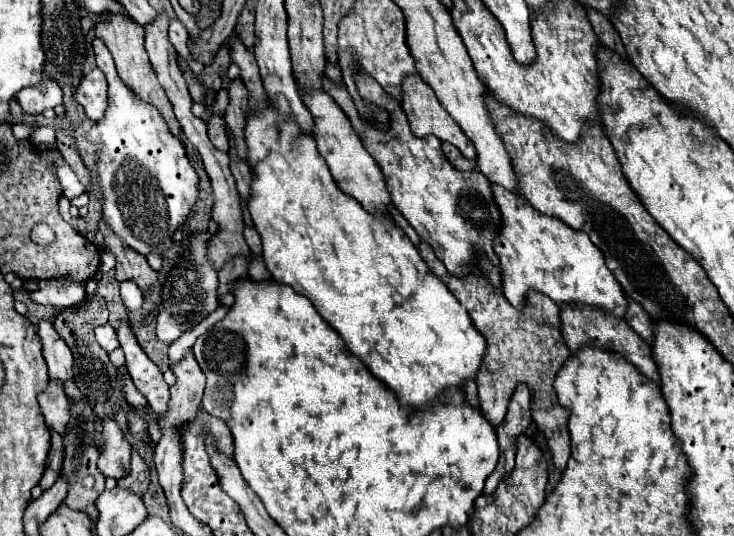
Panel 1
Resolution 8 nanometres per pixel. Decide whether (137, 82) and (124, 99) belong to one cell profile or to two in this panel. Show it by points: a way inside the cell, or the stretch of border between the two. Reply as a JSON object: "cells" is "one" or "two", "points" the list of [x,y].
{"cells":"two","points":[[97,38],[101,39],[111,52],[121,81],[142,102],[153,105],[167,122],[169,131],[177,139],[183,140]]}

